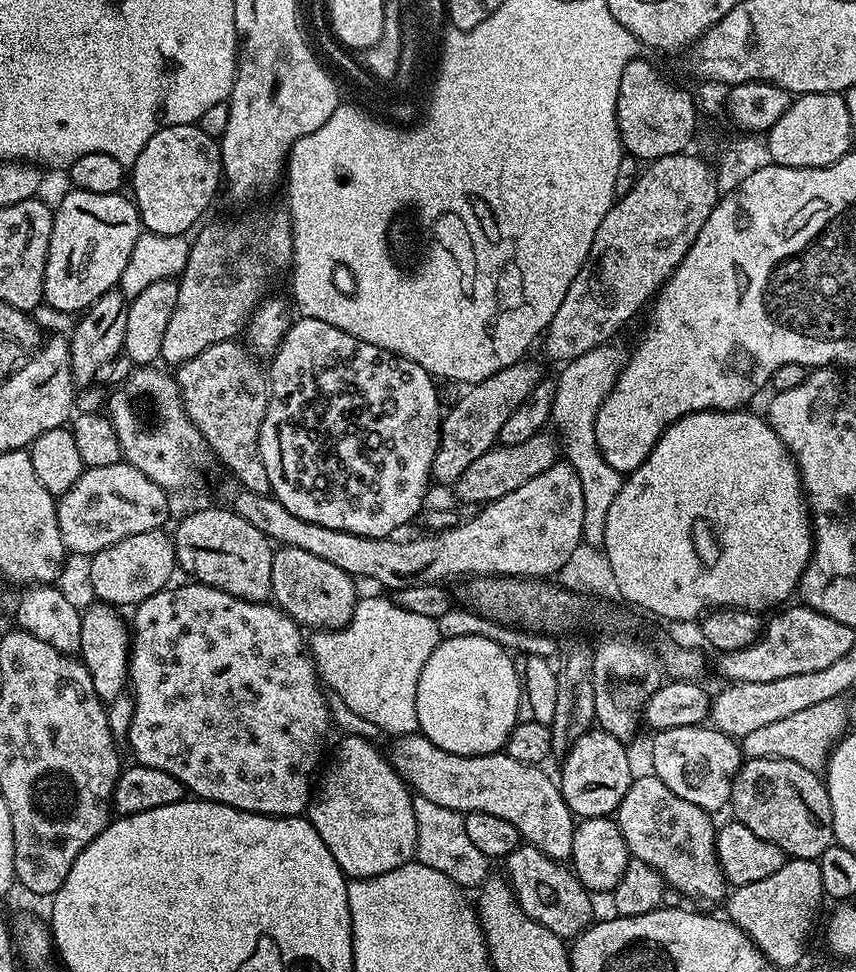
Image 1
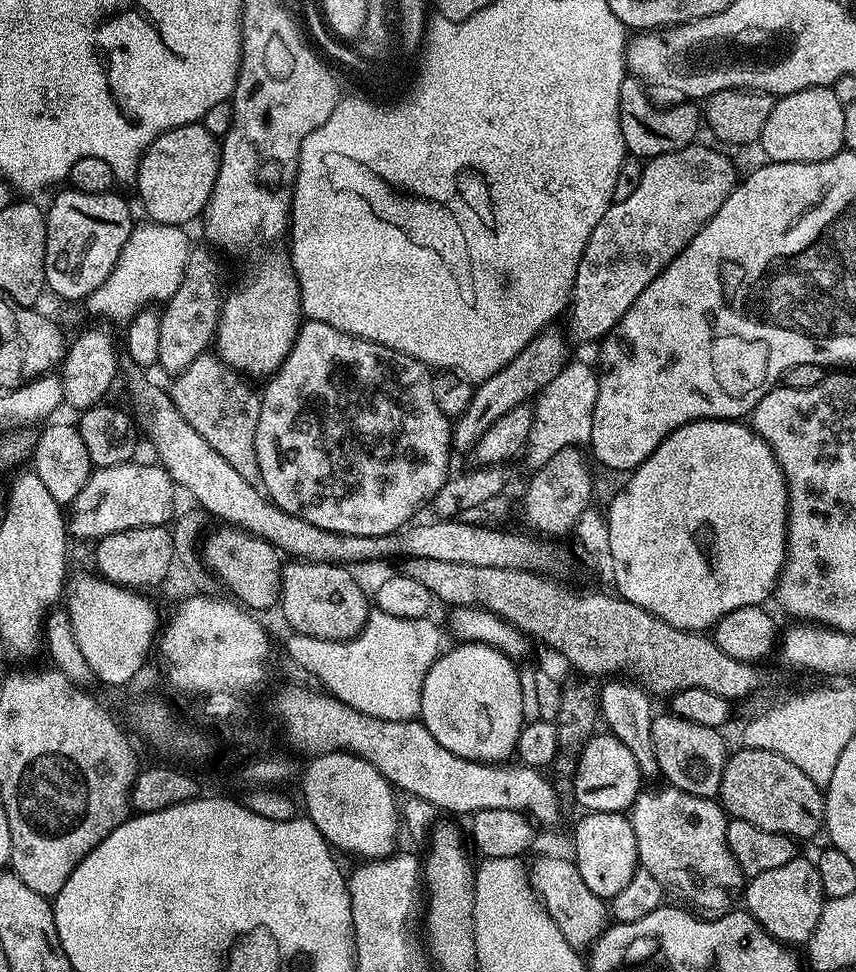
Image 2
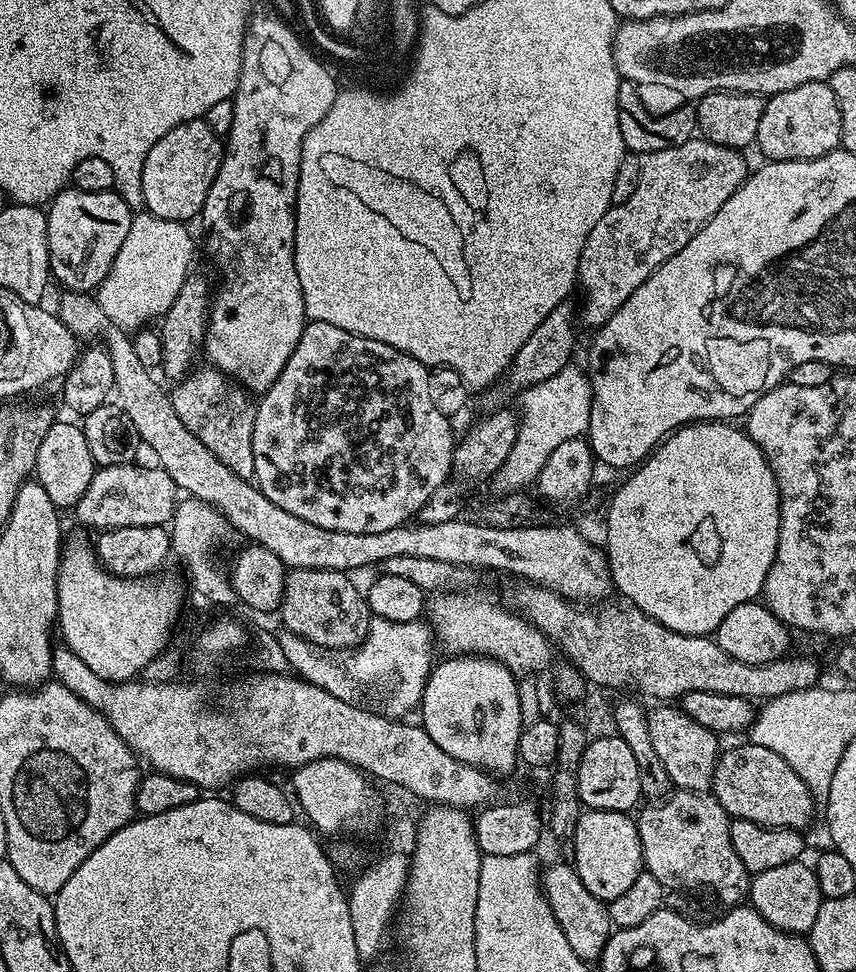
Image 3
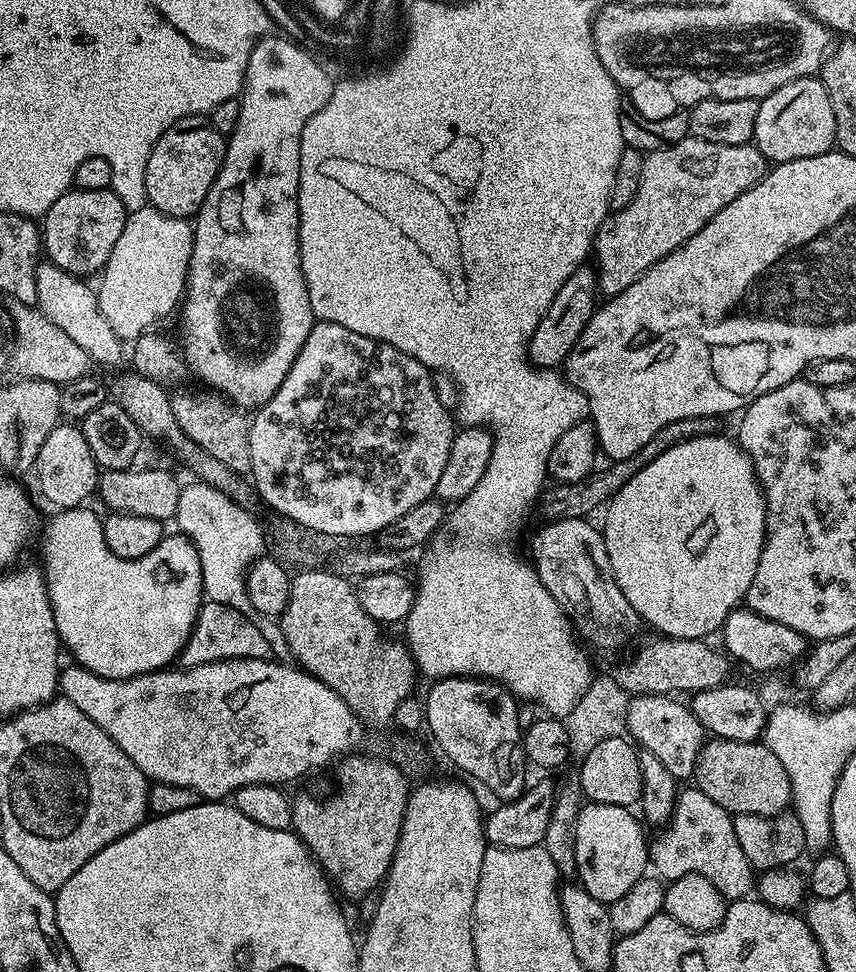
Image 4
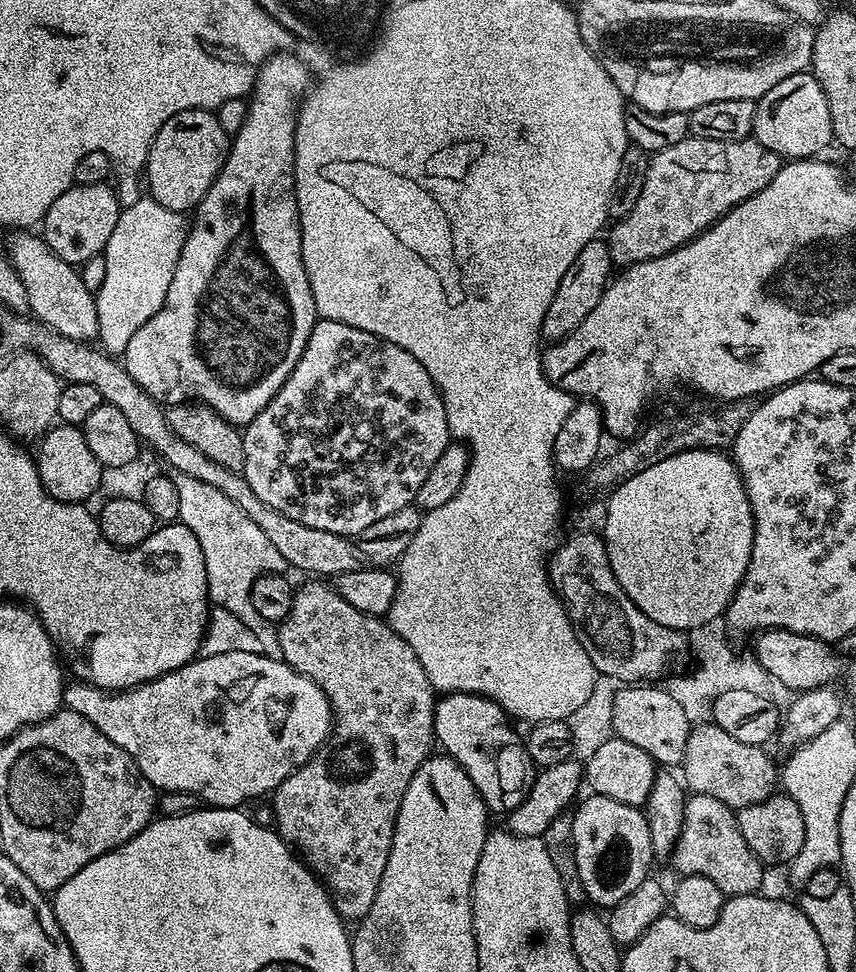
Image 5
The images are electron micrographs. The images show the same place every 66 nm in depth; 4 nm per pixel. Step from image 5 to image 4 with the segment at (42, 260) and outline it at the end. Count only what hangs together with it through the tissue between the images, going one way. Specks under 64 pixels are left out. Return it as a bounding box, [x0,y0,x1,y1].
[35,262,126,365]

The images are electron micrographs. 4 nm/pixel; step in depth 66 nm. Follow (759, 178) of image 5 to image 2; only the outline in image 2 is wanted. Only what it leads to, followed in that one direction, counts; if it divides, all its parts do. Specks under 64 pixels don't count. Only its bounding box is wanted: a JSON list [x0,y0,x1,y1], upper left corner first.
[566,143,736,341]

